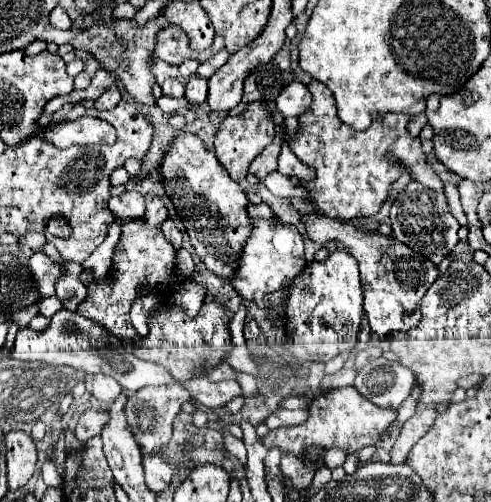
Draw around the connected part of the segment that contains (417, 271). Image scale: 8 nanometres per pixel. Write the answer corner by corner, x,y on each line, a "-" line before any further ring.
310,213
302,217
302,223
310,241
314,241
316,245
324,247
328,241
334,241
356,257
364,289
364,311
374,333
386,337
396,331
410,331
418,325
418,319
422,317
420,301
438,277
438,269
434,263
392,237
384,237
376,231
366,231
352,223
342,223
340,219
326,219
326,215

